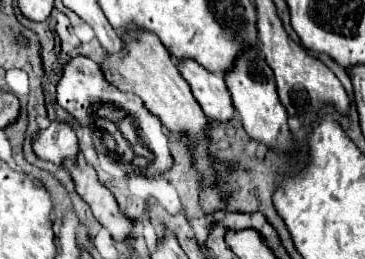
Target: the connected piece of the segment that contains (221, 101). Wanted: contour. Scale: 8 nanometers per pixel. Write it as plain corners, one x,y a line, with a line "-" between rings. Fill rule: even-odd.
194,60
180,62
182,76
192,88
194,98
202,106
204,114
214,122
230,122
234,118
234,106
230,100
230,92
226,88
222,74
212,74

